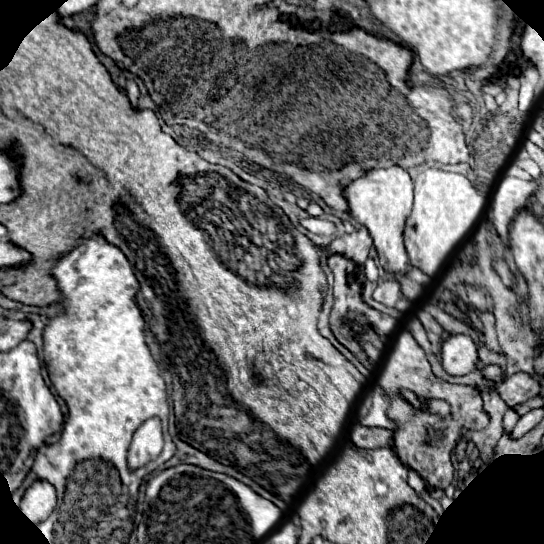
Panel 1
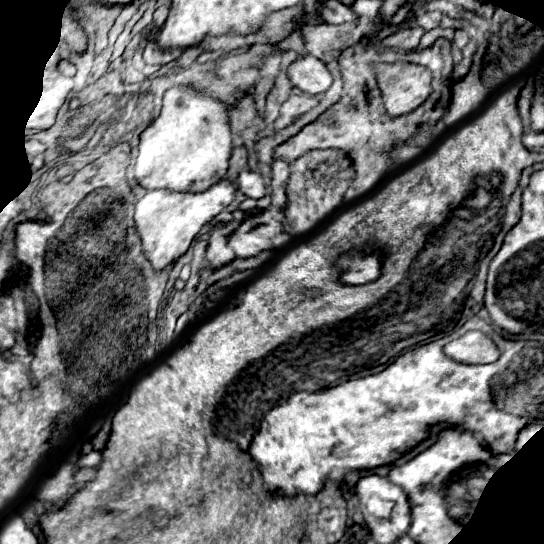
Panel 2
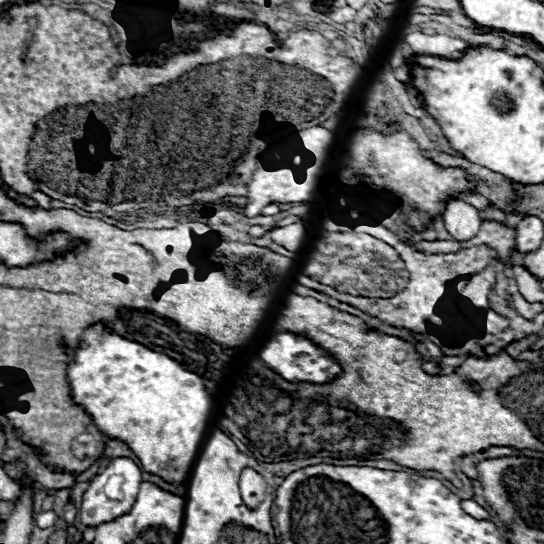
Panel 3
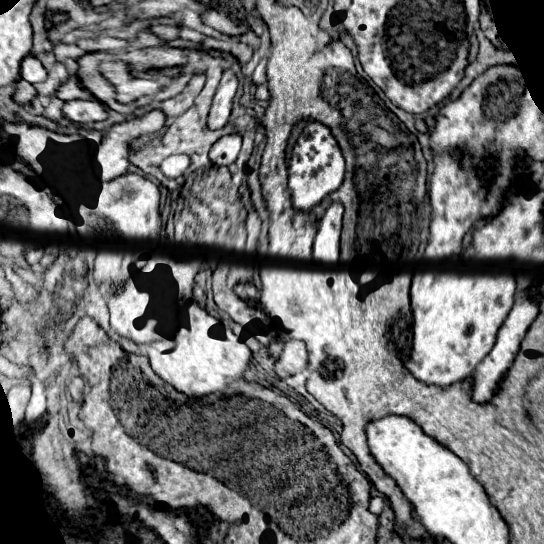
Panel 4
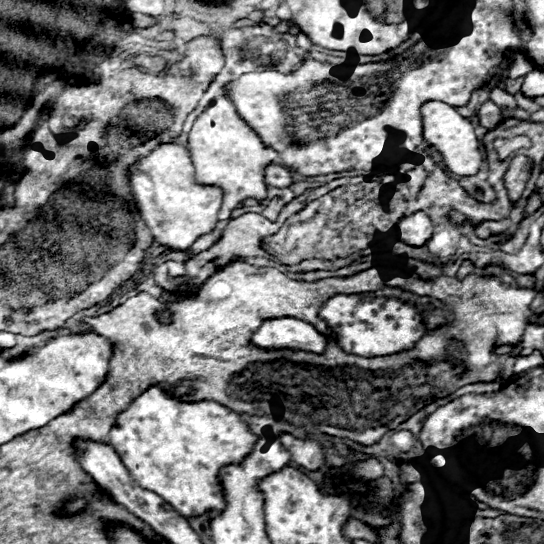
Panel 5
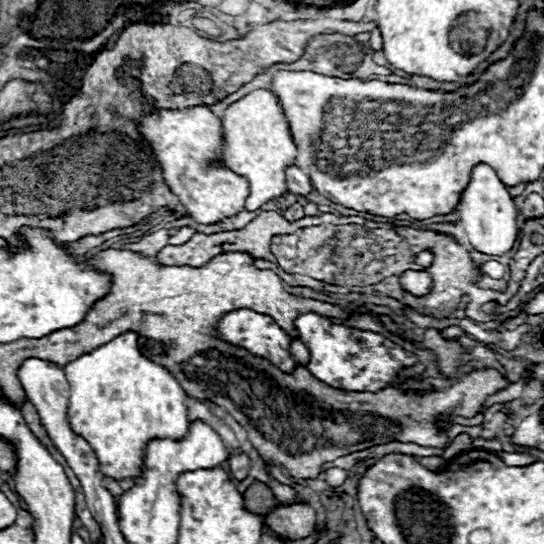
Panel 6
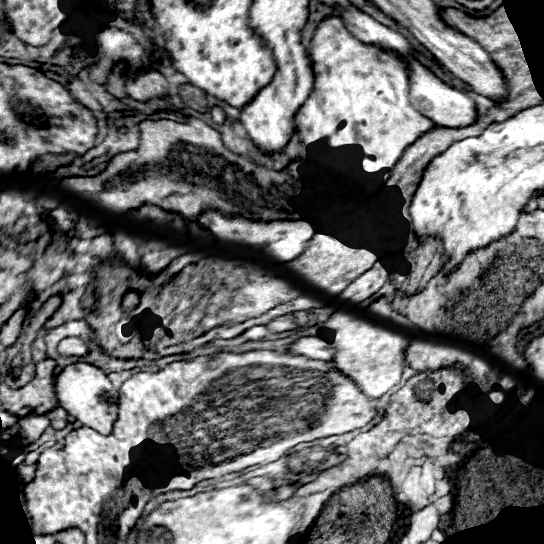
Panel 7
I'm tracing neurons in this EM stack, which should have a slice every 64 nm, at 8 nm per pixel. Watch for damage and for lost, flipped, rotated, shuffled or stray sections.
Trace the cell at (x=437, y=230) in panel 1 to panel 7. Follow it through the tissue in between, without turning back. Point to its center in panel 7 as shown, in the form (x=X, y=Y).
(x=370, y=347)

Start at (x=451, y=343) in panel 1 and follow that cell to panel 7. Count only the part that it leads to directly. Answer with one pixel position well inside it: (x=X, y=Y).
(x=84, y=393)

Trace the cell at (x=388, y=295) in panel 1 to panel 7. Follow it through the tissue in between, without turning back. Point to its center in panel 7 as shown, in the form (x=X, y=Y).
(x=311, y=347)

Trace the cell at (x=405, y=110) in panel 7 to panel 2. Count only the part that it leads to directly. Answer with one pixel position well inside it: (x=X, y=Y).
(x=370, y=422)

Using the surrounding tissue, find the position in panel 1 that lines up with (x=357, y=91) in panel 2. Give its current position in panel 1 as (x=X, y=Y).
(x=432, y=394)

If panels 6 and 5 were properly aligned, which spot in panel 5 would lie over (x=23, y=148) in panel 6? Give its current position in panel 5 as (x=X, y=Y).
(x=0, y=240)

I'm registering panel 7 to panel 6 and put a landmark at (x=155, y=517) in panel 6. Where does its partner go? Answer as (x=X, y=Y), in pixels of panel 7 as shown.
(x=272, y=20)

